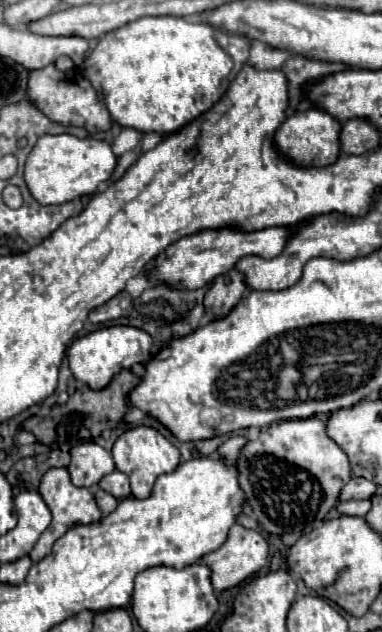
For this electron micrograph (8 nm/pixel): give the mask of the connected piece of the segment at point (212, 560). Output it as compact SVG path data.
M235 524L229 530L227 542L221 548L217 548L215 552L205 554L201 558L201 562L211 570L211 584L215 588L215 592L221 592L221 590L227 590L227 588L233 588L233 586L241 584L251 574L259 572L267 562L267 550L269 550L269 546L267 546L267 540L263 538L261 532L247 530L241 524Z

